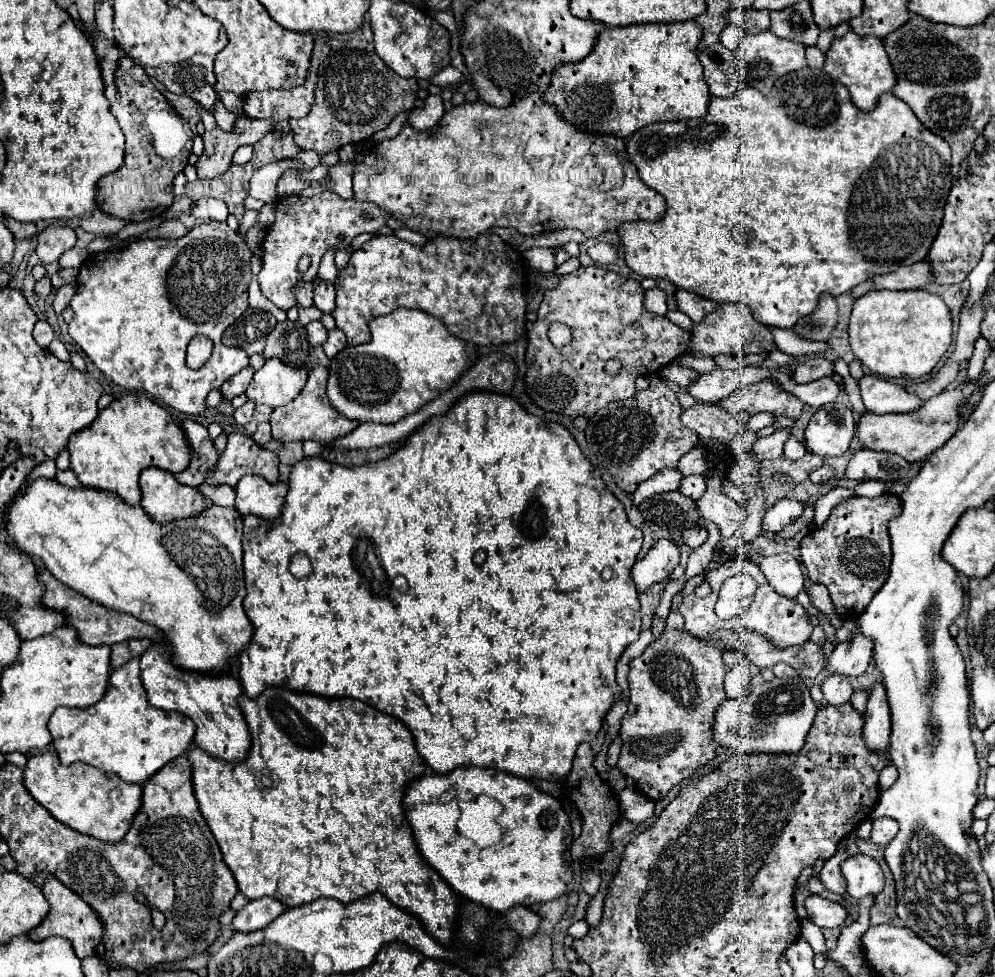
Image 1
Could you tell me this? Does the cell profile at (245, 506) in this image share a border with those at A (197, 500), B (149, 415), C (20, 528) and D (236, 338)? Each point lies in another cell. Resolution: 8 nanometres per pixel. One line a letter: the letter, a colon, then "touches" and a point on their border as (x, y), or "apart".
A: apart
B: apart
C: touches (236, 513)
D: apart

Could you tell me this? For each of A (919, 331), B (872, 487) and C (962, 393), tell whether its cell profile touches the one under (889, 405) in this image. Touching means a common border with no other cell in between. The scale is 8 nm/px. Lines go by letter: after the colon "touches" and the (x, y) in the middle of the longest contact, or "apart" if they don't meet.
A: touches (880, 375)
B: apart
C: touches (896, 412)

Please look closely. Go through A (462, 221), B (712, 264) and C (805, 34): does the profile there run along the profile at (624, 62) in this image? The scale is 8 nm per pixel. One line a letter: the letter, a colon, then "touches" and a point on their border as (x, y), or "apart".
A: touches (575, 125)
B: touches (672, 121)
C: apart

